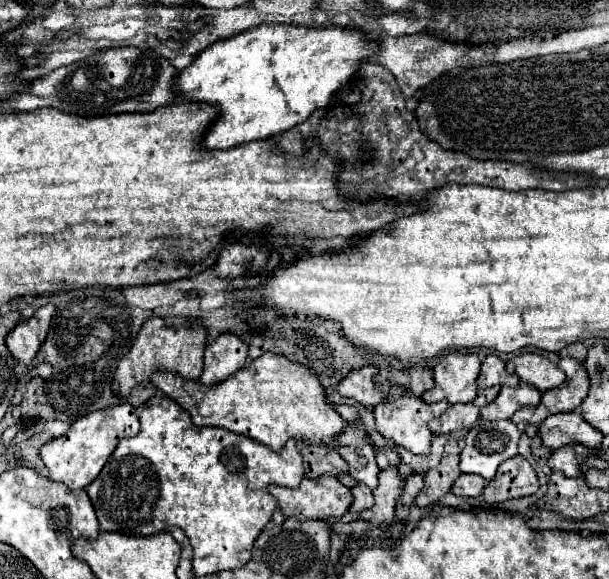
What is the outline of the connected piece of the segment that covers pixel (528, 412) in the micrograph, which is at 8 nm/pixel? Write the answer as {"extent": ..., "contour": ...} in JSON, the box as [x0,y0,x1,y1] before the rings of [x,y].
{"extent":[512,358,588,424],"contour":[[[562,358],[558,362],[558,368],[566,372],[566,382],[554,390],[548,390],[542,394],[542,402],[534,408],[520,408],[512,422],[514,424],[540,424],[542,420],[546,420],[552,414],[558,412],[570,412],[570,410],[578,410],[580,404],[584,402],[584,398],[588,396],[588,372],[586,368],[576,362],[574,358]]]}

